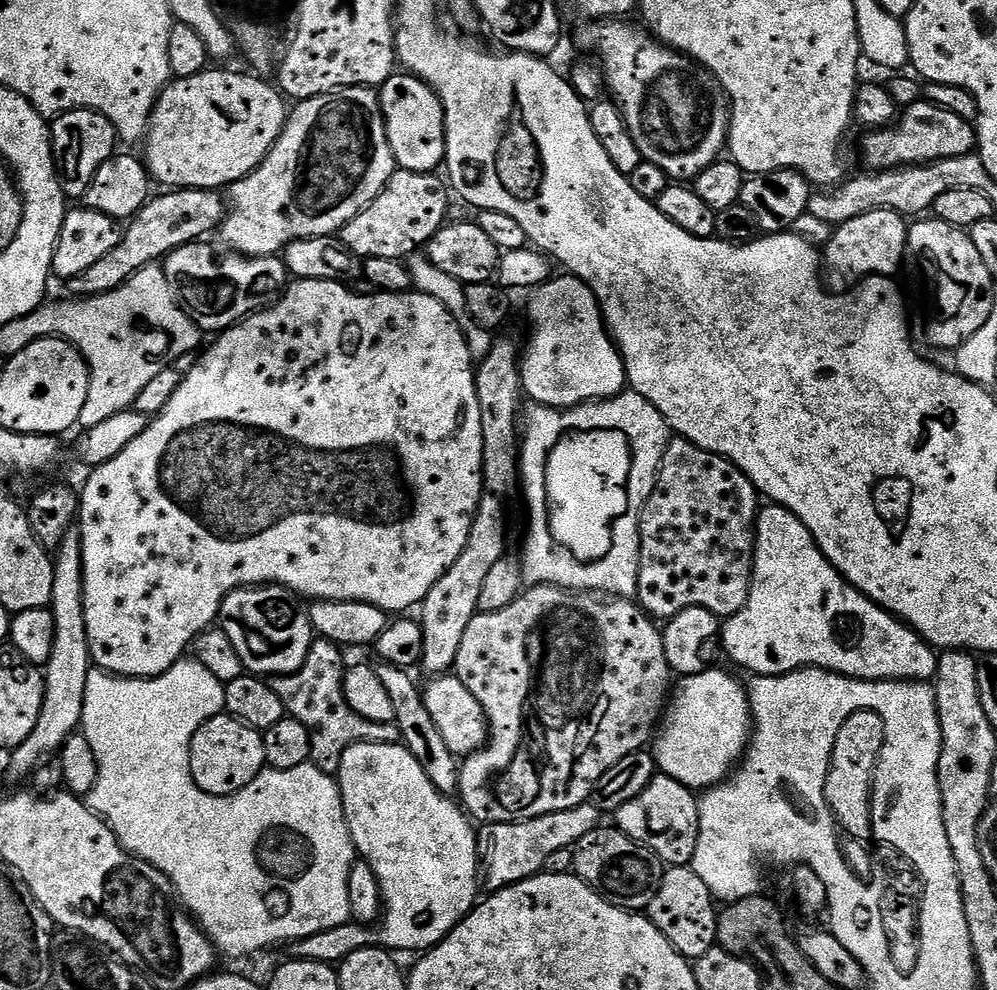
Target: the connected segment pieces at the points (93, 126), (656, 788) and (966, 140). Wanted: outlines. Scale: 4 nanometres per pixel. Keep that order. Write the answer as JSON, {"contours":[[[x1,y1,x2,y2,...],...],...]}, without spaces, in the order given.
{"contours":[[[79,108,73,112,63,112,51,121,52,153,56,159,56,172,60,176,60,185,65,197,83,198,94,174,117,151,118,137,114,126,97,112,88,108]],[[658,774,646,786,646,790,642,790,642,794,630,798,630,802,614,813,614,824,631,840,645,844,665,865,688,866,698,846,699,817,700,806,693,789,678,783,674,778]],[[917,102,903,109,902,115,891,126,867,133,868,137,860,144,860,160,865,164,865,169,872,172,887,172,889,168,907,168,910,164,933,164,942,158,967,156,977,147,977,129,958,114,950,114,950,110,939,108,937,104]]]}

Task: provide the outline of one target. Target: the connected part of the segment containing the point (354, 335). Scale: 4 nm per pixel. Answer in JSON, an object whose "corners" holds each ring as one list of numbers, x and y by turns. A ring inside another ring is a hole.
{"corners":[[296,280,289,283,284,289,279,300,270,308,262,312,256,312,253,316,247,316,231,328,224,329,215,337,216,340,208,348,208,353,201,360,193,363,190,371,184,373,184,380,174,390,174,398,166,402,166,406,158,415,151,417,145,423,142,434,122,450,110,462,97,464,80,492,80,514,78,517,78,531,82,542,82,558,84,559,84,609,86,610,86,630,88,641,92,651,92,662,97,669,103,670,114,676,131,676,133,678,147,678,160,676,170,666,176,665,189,651,190,646,196,643,197,638,220,619,220,607,222,602,234,591,235,588,251,588,266,584,279,584,281,588,288,588,296,593,297,597,313,600,353,600,354,602,366,602,378,606,389,614,404,614,407,608,415,609,430,594,434,582,454,566,454,562,462,554,462,550,468,545,472,519,476,517,476,508,480,505,480,497,485,495,484,482,484,439,482,438,482,414,478,410,478,394,476,393,476,374,474,361,468,343,464,337,464,331,458,326,458,322,434,298,430,298,425,292,409,290,406,292,377,291,377,296,359,296,351,292,351,287,345,286,338,280]]}

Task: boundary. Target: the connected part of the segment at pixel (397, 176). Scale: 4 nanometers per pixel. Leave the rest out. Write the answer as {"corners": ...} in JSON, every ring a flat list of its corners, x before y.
{"corners":[[405,168,393,172,388,187,381,190,378,198,340,227,340,240,364,262,376,258,407,261,417,255,449,219,450,188,438,177,436,172,411,172]]}

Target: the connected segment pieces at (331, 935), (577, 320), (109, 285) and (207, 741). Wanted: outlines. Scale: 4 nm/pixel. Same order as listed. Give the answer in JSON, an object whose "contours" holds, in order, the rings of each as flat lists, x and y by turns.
{"contours":[[[403,743,355,744,350,746,342,754,342,762,340,763,340,771,338,773,338,787,340,789,340,797,342,798,342,806,344,807,344,817,352,835,352,843,356,845,357,853,362,857,362,860,372,867,373,874,375,874,377,882,380,884,384,928,380,928,375,932,375,927,349,922,337,928,322,930,318,934,310,934,305,940,289,943,286,948,286,951,289,952,287,955,297,960,313,960,314,962,336,966,339,965,341,960,346,959,350,954,354,954,354,950,371,948,376,945,385,950,395,950,397,953,416,952,415,954,423,954,429,948,434,947,435,944,441,944,448,934,453,932,464,921,469,912,476,907,478,903,476,891,482,888,481,881,479,879,476,881,476,874,478,878,477,829,474,827,473,821,469,819,463,807,455,799,439,792,434,786,434,782,430,782,430,778,426,778,426,770,422,770,422,766,418,766,418,758,414,758,414,754,410,754,410,750,405,748]],[[560,274,529,296,532,333,528,345,523,345,519,362,520,387,532,404,563,410,593,400,608,400,625,391,624,359,604,323,600,303,586,282,571,274]],[[182,188,179,190,161,191,161,196,153,195,148,203,144,205,142,211,137,212,131,220,127,221,123,229,118,246,110,250,110,254,105,254,103,258,98,258,94,266,89,266,82,270,73,280,67,281,67,295,72,298,87,298,90,296,101,296,122,285,133,276,138,270,142,270,148,264,155,264,163,261,165,256,169,256,176,248,181,248,187,244,195,244,203,241,207,232,215,233,219,229,226,215,226,200,219,191,207,188]],[[221,714,204,721,191,733,188,742,190,774,194,782,211,796,232,796,265,771,264,737,250,725]]]}

